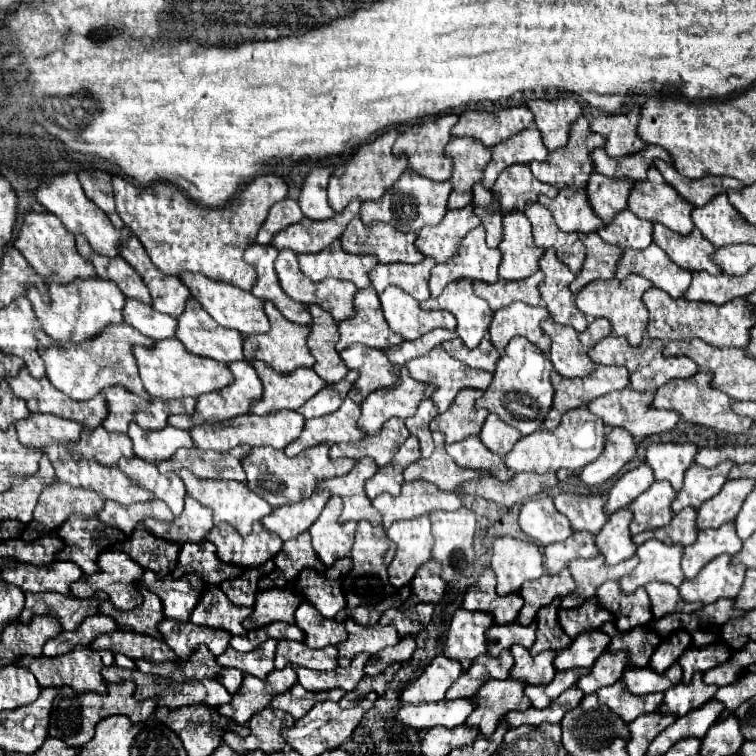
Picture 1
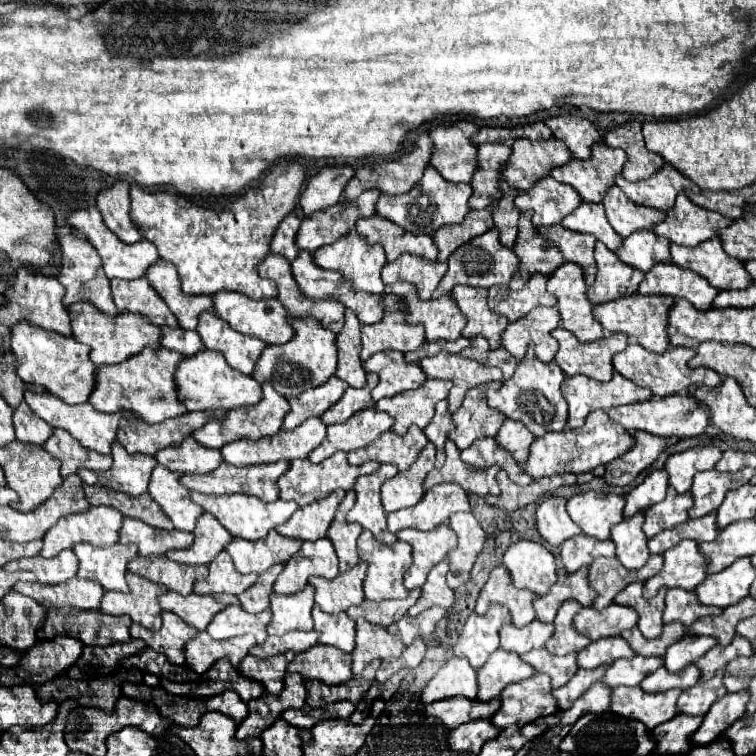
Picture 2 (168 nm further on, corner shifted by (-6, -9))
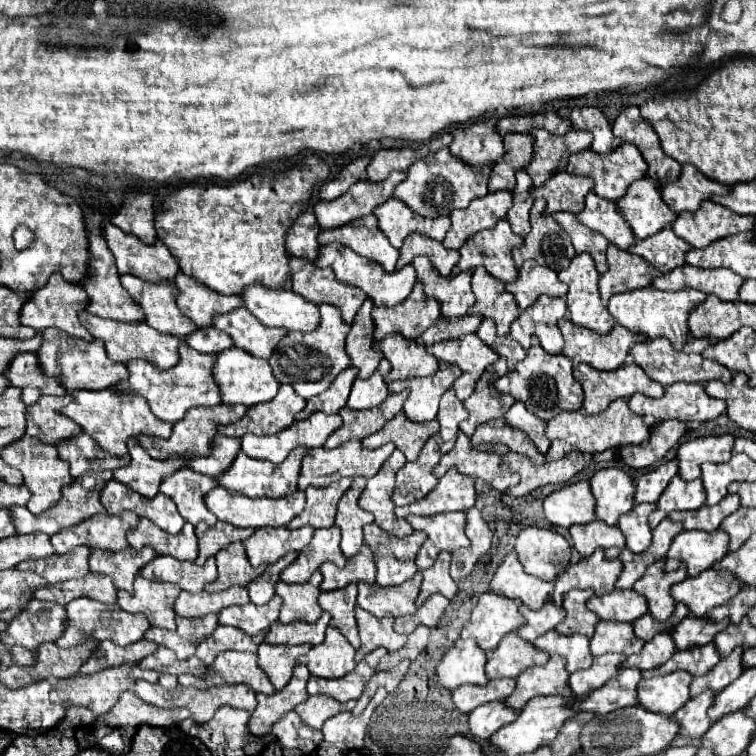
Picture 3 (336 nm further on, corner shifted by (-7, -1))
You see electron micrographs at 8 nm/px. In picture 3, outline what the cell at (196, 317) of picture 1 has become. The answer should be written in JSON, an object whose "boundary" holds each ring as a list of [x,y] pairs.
{"boundary":[[[243,307],[217,315],[213,319],[213,327],[227,333],[233,339],[235,347],[261,359],[269,359],[279,339],[287,333],[285,329],[273,329],[273,327],[261,325]]]}

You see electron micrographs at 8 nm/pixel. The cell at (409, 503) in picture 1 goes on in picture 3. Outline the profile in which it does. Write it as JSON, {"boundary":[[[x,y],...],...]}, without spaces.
{"boundary":[[[449,469],[437,483],[437,487],[425,495],[423,499],[405,505],[405,507],[395,507],[395,515],[399,519],[407,515],[437,515],[437,513],[447,513],[447,511],[463,511],[475,505],[475,487],[473,487],[473,477],[457,473],[457,469]]]}

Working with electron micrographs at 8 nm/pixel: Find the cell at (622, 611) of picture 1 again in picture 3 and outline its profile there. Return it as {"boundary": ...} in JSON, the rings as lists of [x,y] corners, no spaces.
{"boundary":[[[665,559],[649,565],[645,575],[633,585],[633,591],[641,593],[647,599],[649,615],[657,621],[667,621],[671,617],[671,613],[675,609],[675,601],[669,595],[669,589],[673,583],[683,581],[687,577],[683,567],[679,567],[677,571],[665,573],[663,565],[665,565]]]}

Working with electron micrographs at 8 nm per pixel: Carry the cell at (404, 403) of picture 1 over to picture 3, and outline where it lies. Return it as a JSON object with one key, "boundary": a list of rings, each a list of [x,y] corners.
{"boundary":[[[441,365],[435,375],[389,383],[389,391],[409,391],[409,397],[403,405],[403,413],[405,417],[409,417],[409,421],[433,421],[437,417],[441,395],[453,385],[459,373],[461,371],[455,365]]]}

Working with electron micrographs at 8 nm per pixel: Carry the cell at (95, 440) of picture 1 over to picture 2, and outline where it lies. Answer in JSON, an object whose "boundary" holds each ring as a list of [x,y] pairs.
{"boundary":[[[116,441],[112,445],[112,459],[114,465],[108,473],[88,473],[88,469],[80,469],[80,477],[88,485],[102,485],[112,491],[122,491],[132,497],[138,497],[148,491],[150,473],[156,467],[154,457],[132,457],[126,449]]]}

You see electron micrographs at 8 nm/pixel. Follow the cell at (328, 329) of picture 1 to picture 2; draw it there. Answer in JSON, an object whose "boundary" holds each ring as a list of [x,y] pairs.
{"boundary":[[[346,309],[346,323],[342,333],[336,337],[338,345],[338,371],[336,375],[344,379],[350,387],[366,385],[366,371],[360,359],[360,321],[352,309]]]}

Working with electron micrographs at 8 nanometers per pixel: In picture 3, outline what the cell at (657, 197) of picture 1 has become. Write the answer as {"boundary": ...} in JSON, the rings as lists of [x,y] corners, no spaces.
{"boundary":[[[705,201],[695,213],[679,213],[671,229],[693,247],[707,247],[715,239],[749,231],[753,221],[753,215],[737,215],[713,201]]]}

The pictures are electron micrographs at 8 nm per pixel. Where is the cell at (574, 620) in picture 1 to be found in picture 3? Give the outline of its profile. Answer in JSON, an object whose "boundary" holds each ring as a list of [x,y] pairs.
{"boundary":[[[613,591],[603,597],[591,597],[587,601],[587,609],[601,621],[633,623],[647,613],[647,601],[635,591]]]}

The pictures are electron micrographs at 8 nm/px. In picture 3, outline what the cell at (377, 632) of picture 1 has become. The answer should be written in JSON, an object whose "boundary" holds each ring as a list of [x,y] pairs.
{"boundary":[[[357,607],[357,625],[359,625],[359,635],[361,635],[361,647],[357,649],[355,659],[361,661],[367,653],[371,653],[377,647],[385,647],[387,651],[397,651],[401,645],[405,645],[407,637],[397,635],[393,631],[393,617],[381,617],[377,619],[375,615],[367,613],[365,609]]]}

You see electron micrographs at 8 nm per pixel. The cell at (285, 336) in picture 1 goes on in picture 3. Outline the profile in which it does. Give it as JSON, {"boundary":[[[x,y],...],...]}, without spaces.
{"boundary":[[[319,305],[319,313],[321,325],[317,325],[315,331],[301,333],[301,345],[279,345],[269,359],[277,381],[293,385],[295,393],[305,399],[323,393],[333,383],[337,373],[349,367],[349,357],[345,353],[345,337],[349,333],[349,325],[341,321],[341,313],[333,305]]]}

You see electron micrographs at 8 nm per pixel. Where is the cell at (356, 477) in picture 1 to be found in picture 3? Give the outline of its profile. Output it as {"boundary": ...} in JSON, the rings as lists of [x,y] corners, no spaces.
{"boundary":[[[393,451],[391,457],[383,463],[383,467],[379,469],[379,473],[371,479],[367,479],[367,485],[359,497],[359,505],[373,513],[375,523],[381,529],[387,529],[389,535],[395,537],[407,537],[413,533],[413,527],[405,521],[405,519],[397,519],[393,509],[393,501],[391,501],[391,493],[393,493],[393,485],[395,485],[395,475],[397,471],[405,465],[407,459],[403,459],[401,451]]]}

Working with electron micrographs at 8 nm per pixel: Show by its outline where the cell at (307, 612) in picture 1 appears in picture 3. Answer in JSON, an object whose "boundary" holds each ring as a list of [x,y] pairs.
{"boundary":[[[347,585],[337,591],[321,593],[319,607],[331,615],[331,627],[339,629],[347,637],[347,641],[357,649],[359,633],[355,623],[355,597],[357,597],[357,585]]]}

